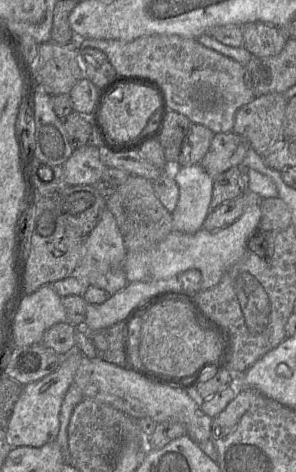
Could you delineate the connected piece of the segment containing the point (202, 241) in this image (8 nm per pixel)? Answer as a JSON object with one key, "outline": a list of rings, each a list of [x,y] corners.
{"outline":[[[254,205],[230,226],[211,233],[205,228],[194,234],[170,232],[155,248],[147,251],[127,251],[124,271],[129,283],[176,279],[183,272],[197,269],[202,274],[200,291],[216,286],[224,274],[243,256],[249,239],[256,232],[261,220],[261,209]]]}

